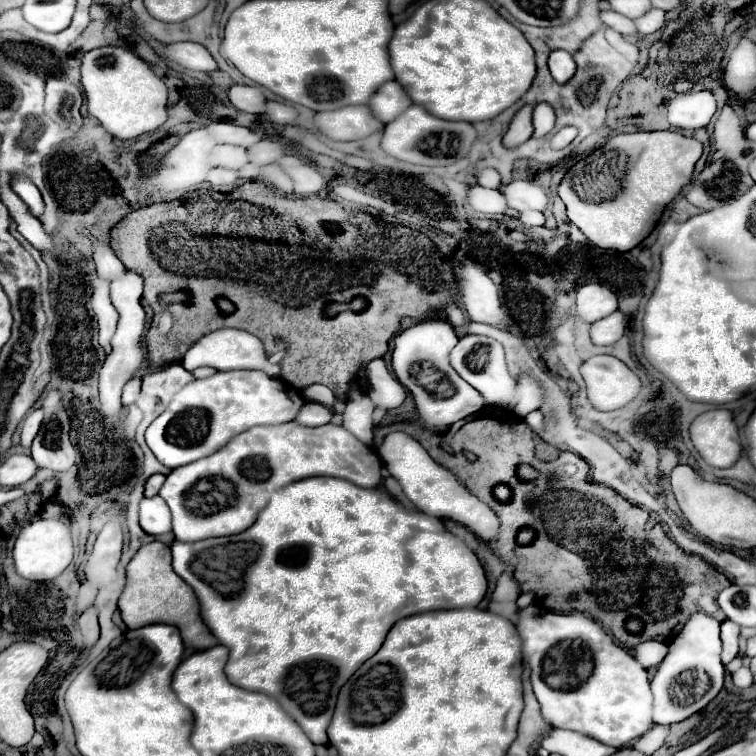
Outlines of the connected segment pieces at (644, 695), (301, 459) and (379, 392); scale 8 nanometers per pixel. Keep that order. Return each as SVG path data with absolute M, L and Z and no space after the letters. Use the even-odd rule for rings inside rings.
M535 605L521 609L521 619L517 623L517 631L523 639L523 657L531 665L531 683L535 697L541 705L543 719L557 729L577 731L581 735L593 737L609 747L621 749L631 739L641 737L649 727L653 727L651 719L651 689L647 671L635 661L635 657L625 649L615 645L615 641L605 633L599 621L589 617L587 613L571 611L571 613L539 613ZM563 639L581 639L593 651L593 677L581 683L577 689L561 691L551 689L541 677L541 661L545 653Z
M291 421L253 427L239 433L211 457L173 469L159 495L171 509L175 539L199 541L245 531L255 523L273 491L315 475L341 477L359 487L377 487L381 483L381 459L341 425L303 427Z
M381 359L371 361L365 367L365 373L367 373L367 381L369 381L369 397L375 407L395 409L397 403L403 403L403 399L405 399L403 385L387 371L387 367Z

